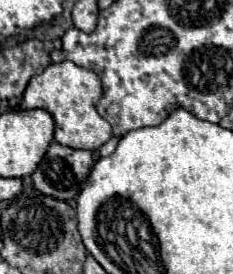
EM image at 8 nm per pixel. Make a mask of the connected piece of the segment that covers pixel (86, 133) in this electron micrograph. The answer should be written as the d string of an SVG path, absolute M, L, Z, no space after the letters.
M71 61L51 63L41 75L31 77L23 93L23 99L19 103L19 109L21 111L45 109L55 119L55 141L57 143L71 147L71 149L97 151L103 143L111 139L111 125L103 121L95 111L95 103L101 97L101 93L103 93L101 81L93 71L79 67Z

